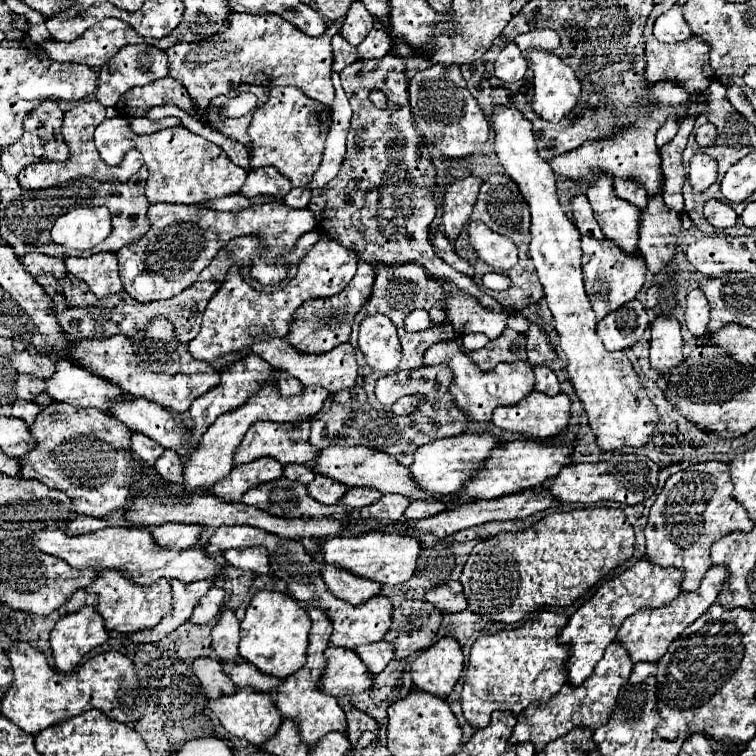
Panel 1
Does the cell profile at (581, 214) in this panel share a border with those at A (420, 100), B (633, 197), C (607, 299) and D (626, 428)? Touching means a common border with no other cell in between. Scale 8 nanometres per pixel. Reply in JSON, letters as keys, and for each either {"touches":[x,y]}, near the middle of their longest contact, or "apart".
{"A":"apart","B":"apart","C":{"touches":[593,235]},"D":{"touches":[574,225]}}

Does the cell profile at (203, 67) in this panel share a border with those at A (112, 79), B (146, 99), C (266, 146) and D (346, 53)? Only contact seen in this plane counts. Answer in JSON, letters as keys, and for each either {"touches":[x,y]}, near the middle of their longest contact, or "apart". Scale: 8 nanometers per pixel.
{"A":{"touches":[167,62]},"B":{"touches":[186,92]},"C":{"touches":[302,92]},"D":{"touches":[332,51]}}

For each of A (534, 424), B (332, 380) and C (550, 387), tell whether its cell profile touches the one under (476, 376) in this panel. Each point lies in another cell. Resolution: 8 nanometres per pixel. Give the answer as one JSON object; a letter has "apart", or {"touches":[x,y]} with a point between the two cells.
{"A":{"touches":[510,404]},"B":"apart","C":{"touches":[535,377]}}

